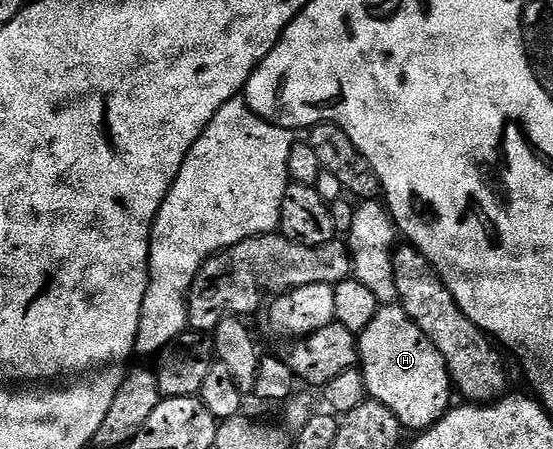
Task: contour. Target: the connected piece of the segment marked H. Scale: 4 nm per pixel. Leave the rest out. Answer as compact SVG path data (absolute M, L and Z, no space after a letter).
M398 303L380 307L373 322L358 333L357 367L365 378L368 397L393 410L400 425L412 428L412 433L432 428L452 407L453 385L445 358Z

